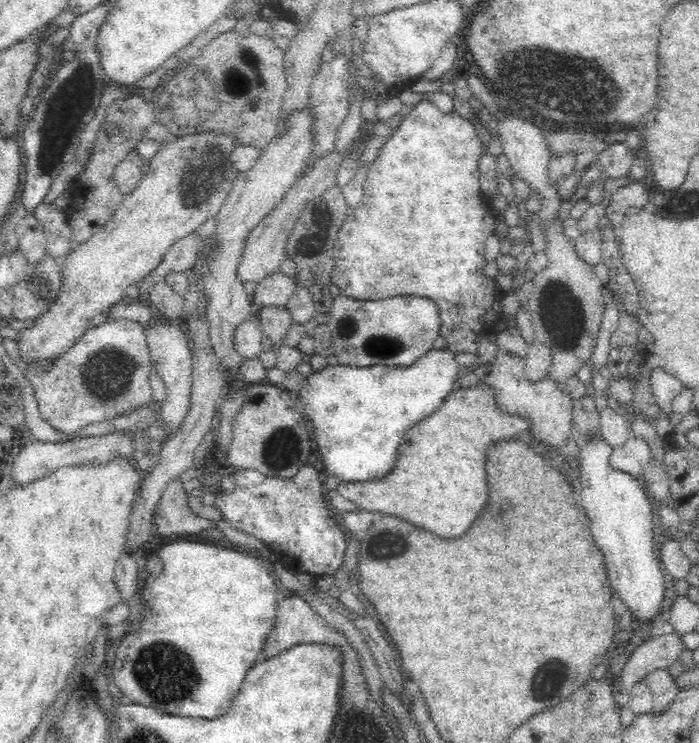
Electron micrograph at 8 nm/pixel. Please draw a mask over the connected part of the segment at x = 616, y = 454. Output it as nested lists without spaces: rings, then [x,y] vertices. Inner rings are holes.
[[[632,436],[624,444],[613,447],[610,465],[637,478],[649,467],[651,459],[649,444],[641,438]]]

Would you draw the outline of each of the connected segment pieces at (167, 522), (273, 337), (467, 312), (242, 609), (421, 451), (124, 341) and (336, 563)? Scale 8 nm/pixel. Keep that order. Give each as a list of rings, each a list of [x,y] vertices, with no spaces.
[[[179,475],[164,485],[155,504],[153,523],[166,536],[200,534],[213,527],[210,519],[201,520],[190,508],[190,494]]]
[[[270,305],[262,307],[260,322],[265,333],[263,350],[269,350],[280,345],[292,326],[293,318],[287,305]]]
[[[430,98],[422,100],[412,112],[406,116],[404,122],[400,124],[398,130],[392,134],[388,141],[380,149],[379,155],[369,168],[366,182],[364,182],[364,198],[357,208],[348,213],[347,218],[338,230],[338,235],[334,239],[332,249],[332,272],[330,273],[331,284],[336,285],[341,295],[357,302],[368,302],[368,300],[380,300],[388,297],[404,295],[422,296],[434,302],[439,316],[439,335],[446,341],[447,350],[453,352],[472,352],[477,351],[476,338],[478,334],[492,326],[494,322],[503,317],[500,306],[501,296],[492,278],[484,274],[484,266],[487,260],[484,260],[484,242],[493,234],[496,226],[496,220],[493,217],[493,208],[487,203],[479,187],[478,160],[483,154],[481,141],[466,118],[462,118],[460,113],[452,108],[451,111],[443,111],[436,104],[432,103]]]
[[[173,540],[166,545],[158,547],[157,552],[154,554],[158,558],[158,563],[152,571],[148,571],[144,590],[142,590],[142,602],[146,606],[142,624],[138,626],[138,630],[134,630],[130,634],[127,632],[126,636],[123,635],[119,640],[117,654],[109,675],[112,676],[112,680],[122,694],[127,697],[127,700],[132,700],[136,704],[152,706],[152,708],[158,708],[158,710],[164,710],[164,712],[170,712],[170,714],[176,714],[176,716],[216,718],[220,714],[226,714],[230,710],[231,704],[234,703],[234,698],[238,696],[238,692],[241,690],[240,684],[244,682],[248,670],[252,668],[252,662],[254,660],[258,662],[258,658],[264,660],[262,650],[266,642],[266,636],[268,636],[270,628],[273,628],[272,622],[276,618],[275,608],[277,602],[274,596],[276,596],[276,588],[281,590],[279,582],[272,573],[271,566],[263,557],[257,554],[253,557],[248,556],[242,553],[241,550],[235,551],[233,549],[223,548],[222,546],[200,542]]]
[[[487,384],[474,385],[473,387],[455,387],[450,391],[440,406],[418,424],[414,424],[398,452],[398,466],[386,480],[380,482],[362,481],[358,483],[340,483],[337,492],[344,498],[358,504],[364,511],[372,511],[379,515],[392,515],[404,518],[410,524],[418,524],[432,532],[438,532],[446,538],[462,536],[470,530],[474,520],[480,516],[484,506],[490,500],[488,490],[488,474],[486,474],[486,450],[492,442],[504,438],[514,439],[520,432],[530,431],[530,421],[518,415],[502,412],[495,403],[491,388]]]
[[[110,318],[87,332],[60,360],[48,369],[30,376],[34,396],[39,404],[42,418],[53,428],[72,434],[87,424],[112,420],[132,410],[145,406],[152,400],[148,378],[150,355],[145,331],[133,320]]]
[[[302,464],[297,476],[294,479],[282,479],[278,476],[265,476],[254,468],[243,468],[233,470],[236,479],[234,490],[227,494],[222,492],[214,498],[211,507],[216,508],[221,520],[224,520],[232,530],[238,530],[242,534],[248,534],[250,538],[265,544],[266,548],[272,552],[277,560],[281,562],[290,572],[294,574],[308,574],[315,579],[334,578],[338,572],[346,567],[348,573],[351,567],[347,561],[349,536],[340,528],[336,513],[326,503],[326,490],[322,490],[320,474],[312,464]]]

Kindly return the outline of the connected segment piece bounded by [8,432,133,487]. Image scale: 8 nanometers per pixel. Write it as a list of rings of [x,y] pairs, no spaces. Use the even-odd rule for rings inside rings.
[[[112,433],[102,436],[84,437],[84,438],[70,438],[69,441],[54,443],[40,441],[36,438],[30,439],[16,456],[12,459],[8,480],[12,487],[19,487],[32,480],[42,478],[46,474],[50,474],[52,469],[58,465],[70,465],[72,463],[79,463],[84,457],[96,457],[98,461],[102,461],[107,457],[108,453],[118,451],[124,455],[132,456],[132,441],[130,437],[122,435],[122,433]]]

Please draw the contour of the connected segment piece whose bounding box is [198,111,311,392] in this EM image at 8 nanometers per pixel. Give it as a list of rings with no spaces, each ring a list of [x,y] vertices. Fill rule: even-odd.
[[[307,111],[292,116],[290,132],[284,138],[274,138],[263,150],[258,150],[254,164],[238,174],[233,182],[233,188],[224,201],[225,204],[218,214],[220,248],[215,252],[212,277],[206,282],[198,281],[199,293],[208,295],[208,319],[211,324],[211,342],[213,351],[219,358],[226,374],[225,392],[247,385],[242,364],[245,359],[236,345],[236,332],[242,322],[251,314],[252,305],[245,288],[237,283],[235,273],[238,270],[238,260],[243,239],[272,211],[290,191],[297,176],[300,174],[304,161],[308,156],[311,143],[309,137],[310,117]]]

